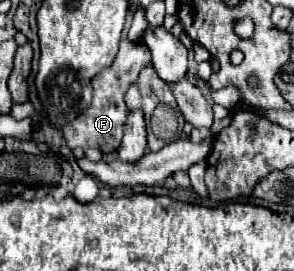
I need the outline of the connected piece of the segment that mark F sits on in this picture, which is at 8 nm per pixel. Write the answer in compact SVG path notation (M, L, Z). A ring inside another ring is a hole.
M124 38L120 42L120 52L116 56L116 64L112 68L102 70L94 80L92 80L92 88L94 88L94 98L92 98L92 106L88 110L82 112L82 116L64 126L64 138L70 150L74 148L98 148L104 154L106 152L116 152L120 146L120 138L124 136L124 122L130 114L128 104L124 100L128 88L138 80L140 72L152 64L152 54L148 50L148 46L142 40L130 40Z

